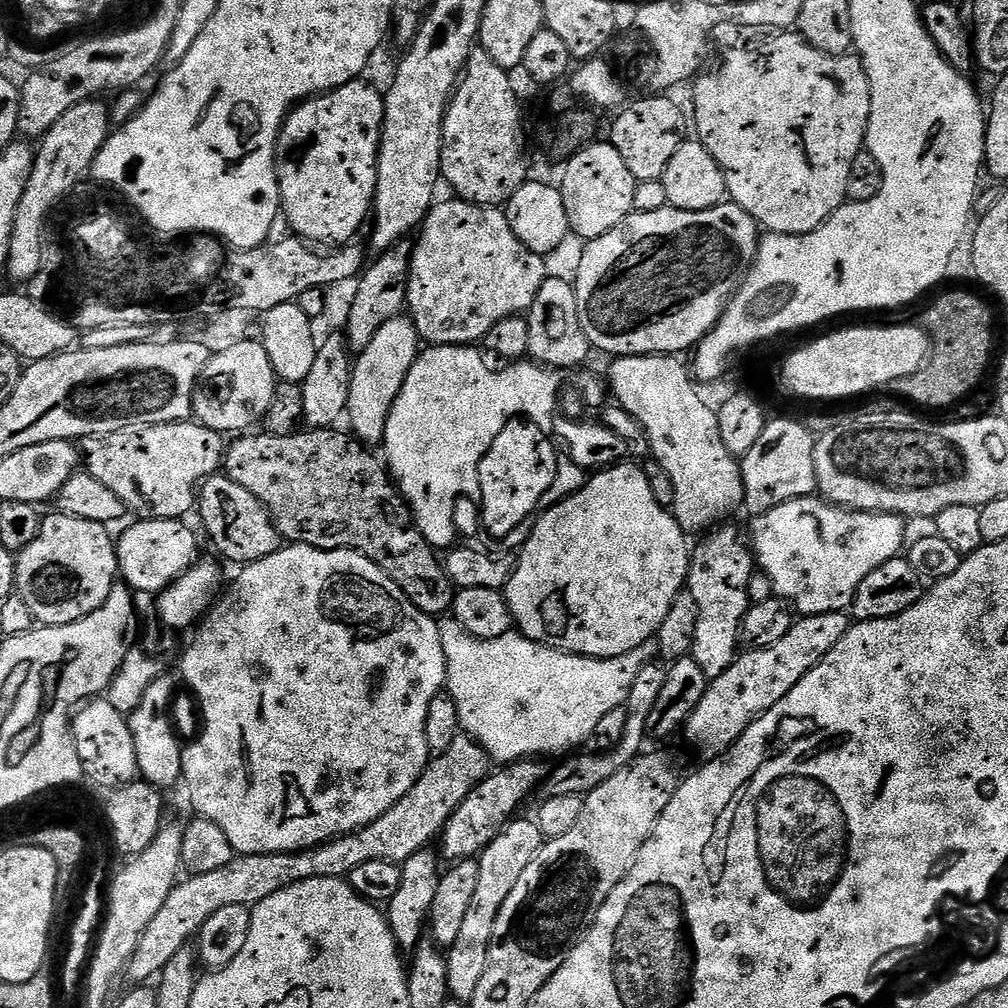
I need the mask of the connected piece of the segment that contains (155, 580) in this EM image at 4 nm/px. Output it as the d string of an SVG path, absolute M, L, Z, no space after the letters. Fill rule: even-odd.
M137 519L132 523L136 524L130 525L116 540L120 576L133 593L161 594L197 563L200 544L184 520Z

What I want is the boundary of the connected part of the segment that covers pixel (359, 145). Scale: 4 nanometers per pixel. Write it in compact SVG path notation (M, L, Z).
M363 79L351 80L346 86L338 86L332 92L322 92L319 96L310 96L307 100L296 105L287 118L280 131L276 143L276 181L280 187L280 210L283 219L288 219L288 224L293 228L295 235L305 242L316 244L332 244L328 246L348 246L360 232L364 219L369 219L376 199L376 167L380 153L380 131L384 125L384 97L377 90L365 83Z

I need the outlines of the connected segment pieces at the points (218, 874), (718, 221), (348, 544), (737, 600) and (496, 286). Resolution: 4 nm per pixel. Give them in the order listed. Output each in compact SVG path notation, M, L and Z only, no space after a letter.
M458 734L454 738L454 742L450 742L450 750L433 755L429 759L428 765L424 767L424 773L418 778L418 782L414 782L412 789L406 793L394 806L390 806L390 810L386 810L386 814L382 814L382 818L378 818L374 822L370 822L364 828L361 828L358 832L350 832L347 836L337 836L334 840L327 840L324 844L319 844L317 848L307 848L305 852L279 852L278 854L254 854L253 856L241 856L236 854L230 863L218 870L208 872L202 875L191 875L182 881L179 881L175 887L172 888L170 895L166 898L166 902L162 904L162 908L158 910L154 918L151 919L150 926L146 926L146 930L142 934L142 938L138 942L138 946L134 950L134 958L128 963L128 971L126 973L127 979L136 981L132 982L148 982L148 979L159 977L160 971L166 966L166 962L170 962L170 958L174 958L174 954L178 954L178 950L182 950L189 943L188 936L195 937L199 933L200 928L209 920L214 913L222 908L228 906L242 906L249 907L258 902L262 902L262 898L270 898L270 894L278 894L278 890L286 890L286 886L294 886L294 882L302 882L303 880L309 880L310 878L330 878L331 876L339 876L341 878L347 878L358 866L362 866L366 862L374 862L375 860L389 860L391 864L400 864L406 858L410 858L410 854L418 854L418 850L429 847L443 833L444 827L448 819L454 814L454 810L458 810L458 806L462 801L467 798L470 794L470 790L474 790L474 786L478 786L485 778L488 777L490 771L490 757L487 750L484 749L483 745L479 743L474 737L467 734Z
M721 202L716 207L707 208L701 212L687 212L671 206L662 210L654 210L653 212L633 211L631 216L627 216L622 223L614 226L614 230L587 241L585 253L582 255L582 266L578 269L574 287L578 298L578 322L582 322L582 330L586 334L589 345L595 351L597 348L600 352L609 352L612 358L683 354L682 352L686 351L687 348L689 350L695 349L698 344L698 336L695 336L695 332L700 328L699 322L696 321L696 315L699 314L700 308L712 303L713 313L719 314L724 311L730 299L729 293L744 281L744 277L748 274L748 269L756 261L756 251L760 245L761 235L762 232L756 223L756 219L750 214L746 214L746 210L742 210L737 204L731 202Z
M332 428L297 430L290 436L244 434L227 445L223 471L234 482L246 486L272 513L272 521L285 541L309 544L322 550L350 550L370 558L426 615L440 618L451 609L454 585L444 573L437 553L416 529L408 501L400 494L385 461L355 435Z
M720 526L715 530L709 531L703 537L704 544L695 545L694 551L690 556L688 565L687 591L694 594L694 600L698 602L698 630L694 638L694 646L690 653L690 658L702 666L702 674L706 674L709 681L714 681L734 663L738 655L738 649L742 641L739 637L740 627L744 621L744 615L748 612L750 597L748 591L752 588L752 568L754 572L754 553L749 541L736 528L726 528Z
M451 198L433 203L428 217L419 229L420 241L412 251L412 271L408 273L407 311L420 333L421 341L429 345L463 344L476 346L491 328L507 316L527 313L542 282L549 279L545 257L534 254L510 230L507 215L499 207L472 204L469 200Z

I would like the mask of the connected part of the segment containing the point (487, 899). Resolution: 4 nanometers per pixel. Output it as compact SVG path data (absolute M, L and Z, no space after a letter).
M520 819L509 820L478 857L480 861L478 886L470 902L470 911L462 921L462 930L458 930L458 938L446 952L448 991L455 999L471 1001L474 990L478 990L478 982L482 982L482 974L486 970L486 958L490 954L490 938L494 930L494 922L498 922L502 902L510 898L510 890L518 886L518 878L522 878L522 870L526 870L526 866L534 862L534 858L546 843L546 837L536 825L535 819Z

